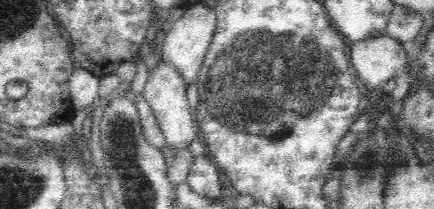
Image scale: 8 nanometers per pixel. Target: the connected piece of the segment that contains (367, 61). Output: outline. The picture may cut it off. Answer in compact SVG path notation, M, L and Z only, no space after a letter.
M386 33L348 43L349 61L361 83L380 92L384 82L392 79L406 65L407 44Z

